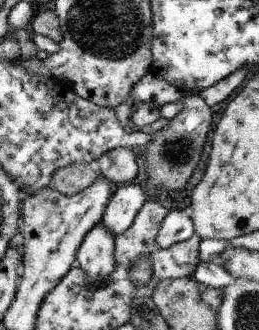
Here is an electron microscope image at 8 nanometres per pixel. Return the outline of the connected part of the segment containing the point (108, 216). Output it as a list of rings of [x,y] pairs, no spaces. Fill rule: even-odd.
[[[139,184],[115,186],[101,218],[101,225],[105,225],[114,238],[119,237],[131,228],[135,216],[148,199]]]

